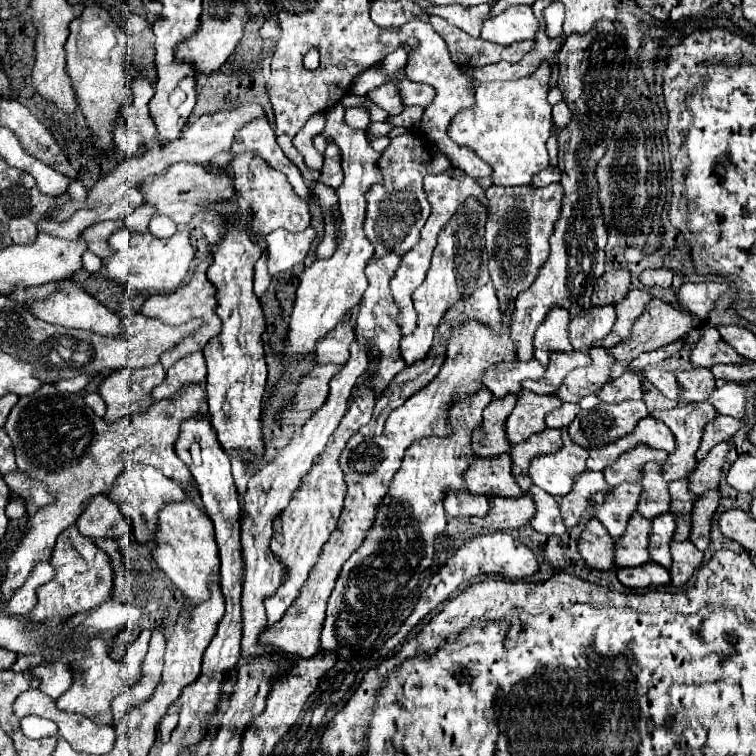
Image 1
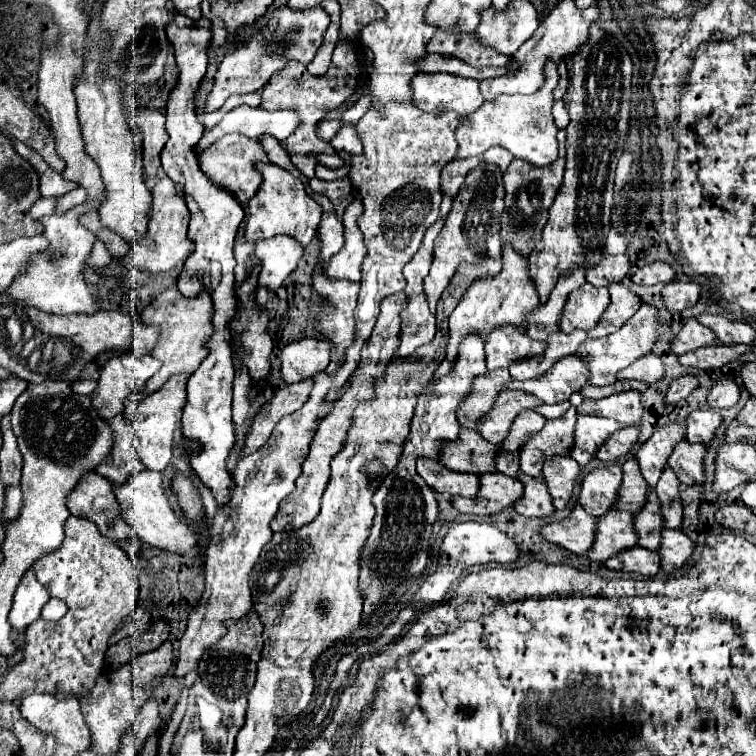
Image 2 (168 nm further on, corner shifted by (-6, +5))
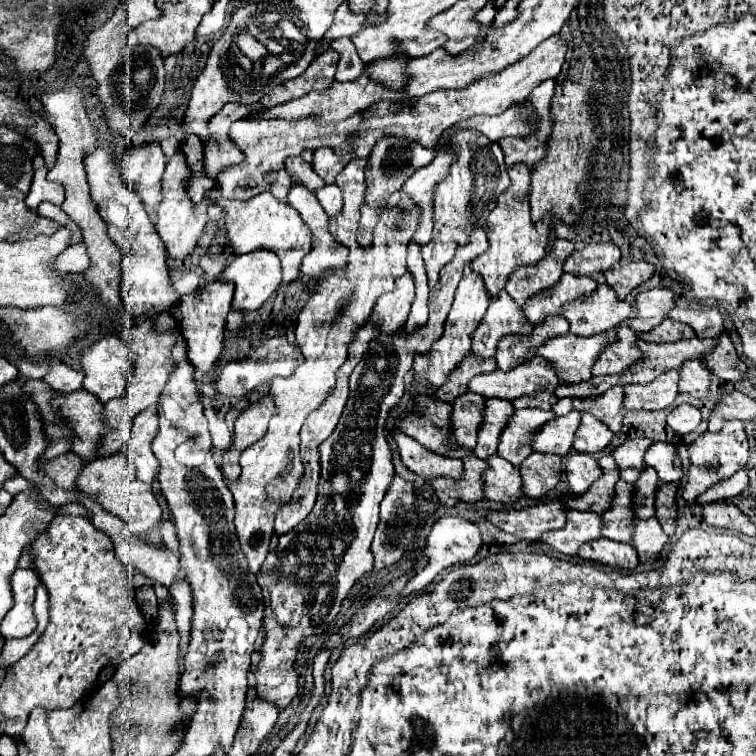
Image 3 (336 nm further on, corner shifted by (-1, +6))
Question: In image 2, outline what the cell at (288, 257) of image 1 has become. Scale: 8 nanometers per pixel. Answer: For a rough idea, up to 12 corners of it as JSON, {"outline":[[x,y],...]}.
{"outline":[[291,237],[255,245],[247,275],[259,267],[257,285],[279,289],[303,249]]}

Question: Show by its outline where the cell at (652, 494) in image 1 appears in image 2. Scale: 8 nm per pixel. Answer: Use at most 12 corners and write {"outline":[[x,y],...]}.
{"outline":[[627,457],[615,505],[639,513],[649,485],[633,457]]}

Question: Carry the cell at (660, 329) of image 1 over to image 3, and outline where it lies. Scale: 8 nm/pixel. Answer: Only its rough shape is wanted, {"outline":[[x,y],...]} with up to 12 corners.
{"outline":[[618,328],[588,338],[556,336],[538,354],[568,384],[592,378]]}

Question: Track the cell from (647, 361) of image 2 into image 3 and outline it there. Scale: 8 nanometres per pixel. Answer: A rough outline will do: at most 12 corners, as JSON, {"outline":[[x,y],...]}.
{"outline":[[620,324],[618,342],[600,354],[592,374],[622,374],[642,360],[638,334]]}

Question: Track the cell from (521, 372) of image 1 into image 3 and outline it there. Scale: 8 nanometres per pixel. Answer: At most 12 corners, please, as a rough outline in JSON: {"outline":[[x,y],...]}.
{"outline":[[506,292],[490,302],[472,352],[492,358],[502,336],[532,324]]}

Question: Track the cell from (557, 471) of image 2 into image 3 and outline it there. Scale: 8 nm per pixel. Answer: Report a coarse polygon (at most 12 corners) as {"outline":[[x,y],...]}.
{"outline":[[532,452],[518,466],[526,496],[542,500],[560,482],[562,458]]}

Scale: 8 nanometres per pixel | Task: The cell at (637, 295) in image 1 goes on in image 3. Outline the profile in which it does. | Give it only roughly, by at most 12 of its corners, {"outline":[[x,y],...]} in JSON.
{"outline":[[606,280],[584,300],[564,306],[570,332],[594,336],[630,318]]}

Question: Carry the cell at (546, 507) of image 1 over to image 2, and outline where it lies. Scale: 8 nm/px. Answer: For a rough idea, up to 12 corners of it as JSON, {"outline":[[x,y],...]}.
{"outline":[[517,471],[523,495],[513,509],[525,517],[545,517],[555,509],[541,479]]}

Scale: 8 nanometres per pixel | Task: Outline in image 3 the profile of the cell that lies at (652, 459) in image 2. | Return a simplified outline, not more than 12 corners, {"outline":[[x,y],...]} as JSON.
{"outline":[[650,438],[626,440],[612,456],[626,482],[638,480],[646,468],[642,456]]}

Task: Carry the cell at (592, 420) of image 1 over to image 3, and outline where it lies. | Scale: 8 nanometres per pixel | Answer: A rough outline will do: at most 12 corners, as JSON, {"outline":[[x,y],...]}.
{"outline":[[624,388],[594,398],[576,398],[574,408],[590,412],[618,434],[624,418]]}

